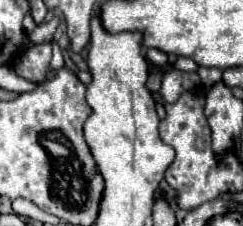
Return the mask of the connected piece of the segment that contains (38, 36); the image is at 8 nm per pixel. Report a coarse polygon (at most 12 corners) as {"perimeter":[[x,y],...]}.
{"perimeter":[[61,20],[36,26],[29,34],[35,45],[50,42]]}

